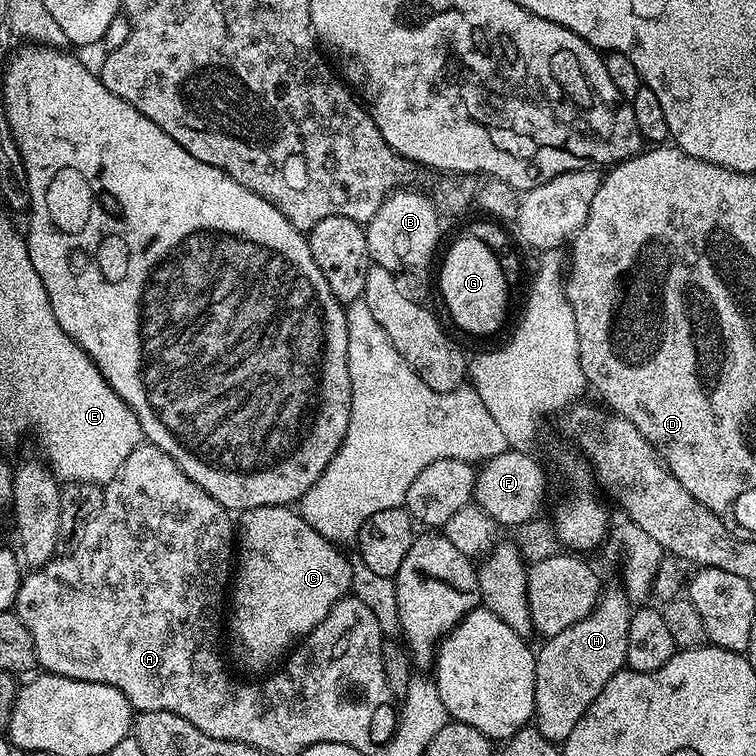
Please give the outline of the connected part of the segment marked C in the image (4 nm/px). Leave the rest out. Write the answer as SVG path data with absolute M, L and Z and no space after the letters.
M275 504L254 506L238 516L238 559L230 584L232 636L240 651L240 660L252 672L264 674L275 669L288 653L330 614L332 607L352 588L352 564L332 541L318 534L295 507Z

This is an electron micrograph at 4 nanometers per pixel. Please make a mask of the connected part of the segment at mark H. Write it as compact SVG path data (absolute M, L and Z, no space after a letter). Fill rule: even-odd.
M605 587L600 602L596 609L582 622L574 622L562 634L554 634L543 641L544 645L536 652L536 681L534 682L534 702L536 703L536 715L534 727L540 731L542 738L550 738L562 742L570 738L570 730L578 726L578 718L586 714L590 702L602 694L602 686L614 678L616 672L621 671L627 665L626 637L630 635L630 601L623 587Z

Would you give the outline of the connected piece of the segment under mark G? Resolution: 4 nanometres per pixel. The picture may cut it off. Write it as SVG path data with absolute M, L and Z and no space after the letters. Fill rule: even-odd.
M467 234L461 235L461 240L456 240L448 248L444 261L440 264L440 296L452 315L452 320L464 332L472 336L488 336L496 332L504 324L508 316L508 279L502 274L502 266L498 266L498 258L486 246L486 242L478 242L478 238Z

